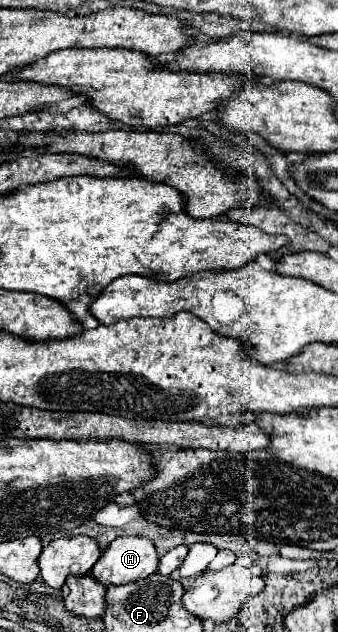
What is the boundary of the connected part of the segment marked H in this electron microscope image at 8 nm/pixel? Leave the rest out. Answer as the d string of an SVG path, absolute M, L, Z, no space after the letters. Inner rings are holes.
M140 536L116 538L92 568L92 576L104 586L130 584L156 574L158 554L152 540Z

